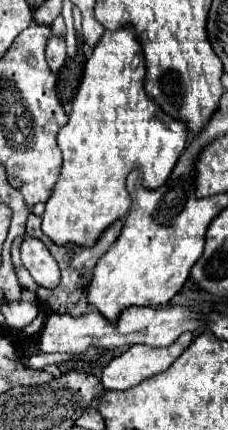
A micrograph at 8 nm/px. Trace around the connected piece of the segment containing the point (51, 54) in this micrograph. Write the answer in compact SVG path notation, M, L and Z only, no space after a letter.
M53 34L53 38L47 42L47 64L51 68L51 72L57 72L63 62L65 62L67 54L65 54L65 38Z

